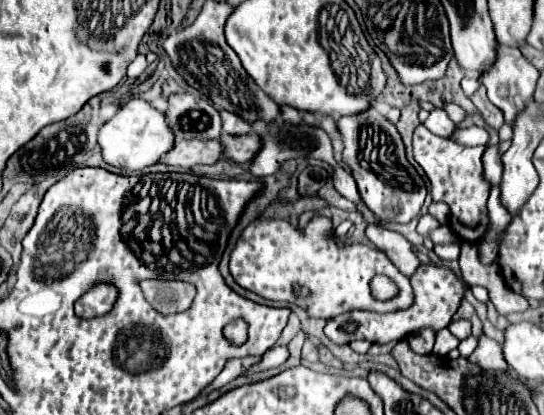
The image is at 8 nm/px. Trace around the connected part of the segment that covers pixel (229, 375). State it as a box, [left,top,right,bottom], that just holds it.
[202,357,262,393]

